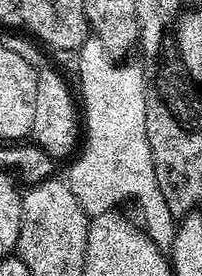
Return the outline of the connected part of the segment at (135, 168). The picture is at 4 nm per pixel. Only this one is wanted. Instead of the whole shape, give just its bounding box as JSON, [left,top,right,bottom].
[66,36,178,247]

